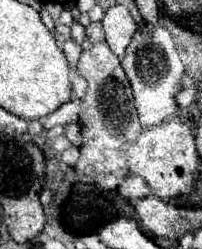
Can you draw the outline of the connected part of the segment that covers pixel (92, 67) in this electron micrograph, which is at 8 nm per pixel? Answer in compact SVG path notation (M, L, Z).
M96 42L92 44L90 50L82 50L80 60L76 64L76 72L88 80L88 90L82 96L84 104L84 112L80 116L82 146L76 170L80 174L130 176L132 172L126 166L126 148L138 138L140 124L138 124L132 88L120 66L118 56L108 48L106 42Z

